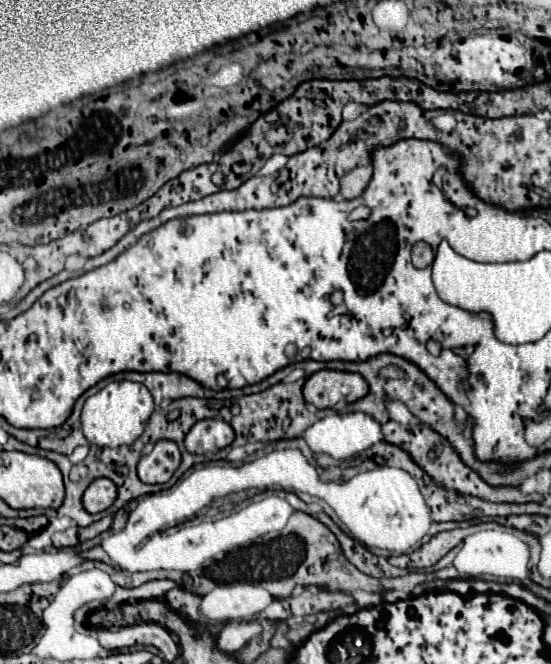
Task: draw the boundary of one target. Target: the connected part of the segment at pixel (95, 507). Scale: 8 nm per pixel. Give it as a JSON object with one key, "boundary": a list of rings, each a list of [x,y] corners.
{"boundary":[[[96,478],[84,492],[84,508],[90,512],[90,514],[96,514],[96,512],[102,512],[106,508],[110,508],[116,500],[116,484],[110,480],[110,478]]]}

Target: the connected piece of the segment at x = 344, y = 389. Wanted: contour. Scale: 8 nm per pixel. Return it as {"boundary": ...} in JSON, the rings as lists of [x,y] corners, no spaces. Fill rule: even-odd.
{"boundary":[[[320,370],[304,384],[304,398],[318,410],[334,408],[338,402],[358,402],[368,394],[368,384],[360,374]]]}

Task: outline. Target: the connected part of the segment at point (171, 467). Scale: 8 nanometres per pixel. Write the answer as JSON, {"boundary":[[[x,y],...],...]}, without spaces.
{"boundary":[[[160,440],[154,444],[154,450],[140,458],[138,478],[146,484],[164,484],[172,478],[180,466],[180,448],[172,440]]]}

